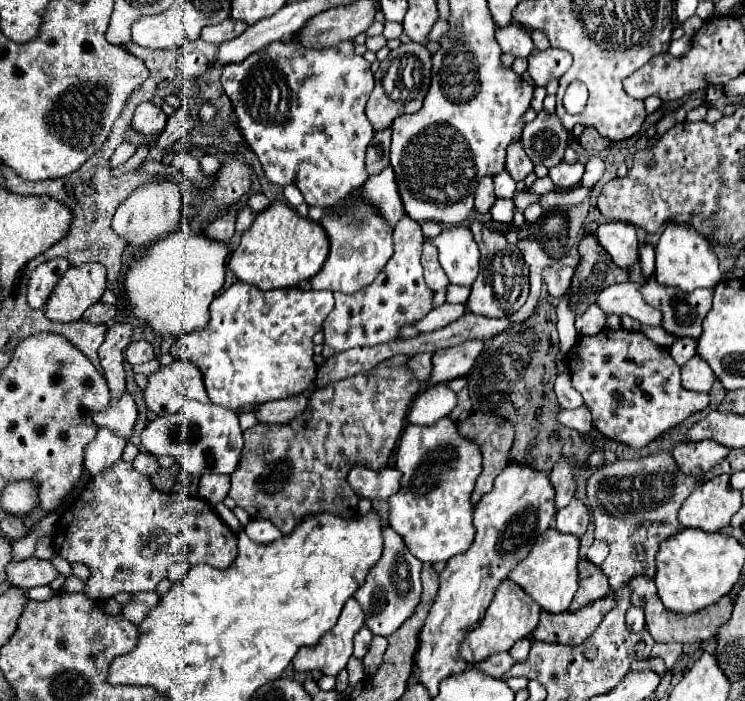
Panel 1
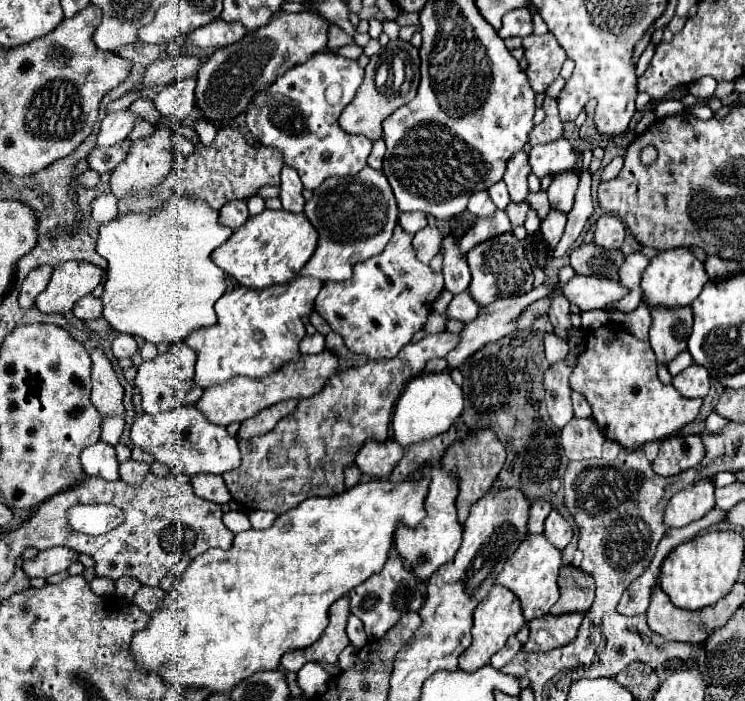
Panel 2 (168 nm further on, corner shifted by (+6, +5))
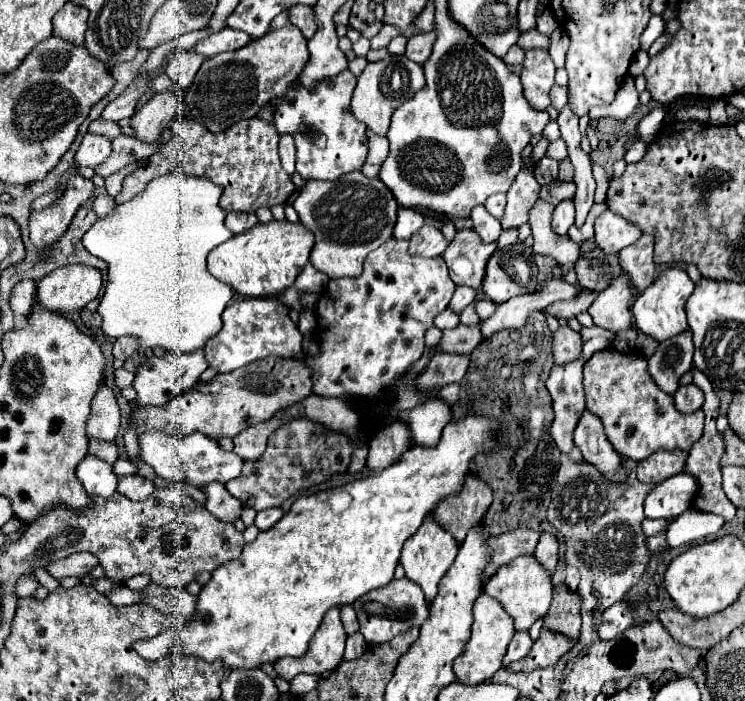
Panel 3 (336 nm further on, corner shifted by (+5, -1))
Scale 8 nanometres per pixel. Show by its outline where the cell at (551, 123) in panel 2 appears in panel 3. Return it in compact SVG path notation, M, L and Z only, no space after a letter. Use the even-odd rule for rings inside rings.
M554 85L552 91L550 91L550 99L552 99L552 107L554 107L556 111L560 111L560 109L566 105L566 101L568 101L566 87L558 87L558 85Z

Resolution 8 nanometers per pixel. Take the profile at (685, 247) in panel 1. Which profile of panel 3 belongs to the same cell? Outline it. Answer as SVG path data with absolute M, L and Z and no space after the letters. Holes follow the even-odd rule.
M670 267L666 269L648 289L642 291L642 295L634 301L632 305L632 315L634 315L634 323L636 327L654 337L656 341L666 341L670 339L672 335L678 335L680 331L686 331L688 329L688 321L686 321L686 311L684 311L684 305L686 301L690 299L694 291L694 283L692 279L688 277L686 271L682 269L676 269L676 267Z

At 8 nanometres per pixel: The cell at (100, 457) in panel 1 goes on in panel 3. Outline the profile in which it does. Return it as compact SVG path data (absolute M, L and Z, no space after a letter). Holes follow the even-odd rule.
M86 455L80 461L76 475L90 497L110 497L118 485L112 465L94 455Z

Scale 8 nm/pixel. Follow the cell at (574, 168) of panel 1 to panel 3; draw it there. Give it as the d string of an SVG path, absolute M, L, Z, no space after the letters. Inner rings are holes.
M564 199L554 209L552 227L558 235L566 235L572 225L574 225L574 203L572 203L572 199Z

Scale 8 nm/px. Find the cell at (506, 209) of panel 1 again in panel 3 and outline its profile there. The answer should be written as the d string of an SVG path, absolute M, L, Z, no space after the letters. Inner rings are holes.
M474 229L458 231L454 241L444 251L444 259L452 281L456 285L470 285L478 289L484 277L486 261L494 251L496 241L484 243Z

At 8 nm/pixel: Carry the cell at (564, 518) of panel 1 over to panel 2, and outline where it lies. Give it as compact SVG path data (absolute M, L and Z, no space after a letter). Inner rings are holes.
M551 511L549 517L545 519L543 535L547 535L547 541L551 541L551 545L555 545L557 549L565 549L565 545L573 537L573 531L571 525L557 511Z

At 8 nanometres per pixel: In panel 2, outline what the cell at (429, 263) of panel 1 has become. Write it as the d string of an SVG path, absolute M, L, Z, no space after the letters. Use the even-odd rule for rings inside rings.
M429 225L427 229L421 229L419 233L415 233L413 249L417 251L417 259L423 263L429 263L439 253L441 239L443 239L443 233L435 225Z

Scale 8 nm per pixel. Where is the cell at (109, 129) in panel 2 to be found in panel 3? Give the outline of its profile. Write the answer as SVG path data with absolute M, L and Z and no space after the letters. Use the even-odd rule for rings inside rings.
M86 133L82 139L80 149L76 151L76 165L78 167L96 167L108 159L112 153L112 139L106 135L94 135Z

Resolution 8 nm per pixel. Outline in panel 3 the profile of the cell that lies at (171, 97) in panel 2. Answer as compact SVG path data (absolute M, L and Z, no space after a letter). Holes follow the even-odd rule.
M178 51L176 55L172 55L166 64L165 74L180 87L180 89L188 89L194 81L196 71L200 69L204 57L196 55L196 53L188 53L188 51Z

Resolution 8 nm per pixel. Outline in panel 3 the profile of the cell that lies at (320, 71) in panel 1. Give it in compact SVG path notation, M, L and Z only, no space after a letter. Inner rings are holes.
M346 69L332 79L322 79L314 87L296 85L276 103L272 123L278 135L292 135L296 143L296 171L304 181L334 181L350 171L362 169L368 155L368 135L364 123L356 121L350 111L350 99L356 77Z

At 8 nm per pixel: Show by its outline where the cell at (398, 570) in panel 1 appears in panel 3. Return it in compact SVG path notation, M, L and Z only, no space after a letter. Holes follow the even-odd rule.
M406 577L392 579L386 587L370 591L368 595L362 595L360 599L356 599L352 603L352 607L360 621L360 633L372 645L388 643L398 633L404 633L410 627L420 627L428 617L428 601L426 601L424 593L420 591L420 587L416 583L412 583Z

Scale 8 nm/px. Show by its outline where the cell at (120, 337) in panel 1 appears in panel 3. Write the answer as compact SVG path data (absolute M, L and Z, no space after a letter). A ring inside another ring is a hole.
M102 383L92 399L92 413L88 417L86 433L90 439L112 441L118 433L118 427L120 427L120 409L114 391Z

